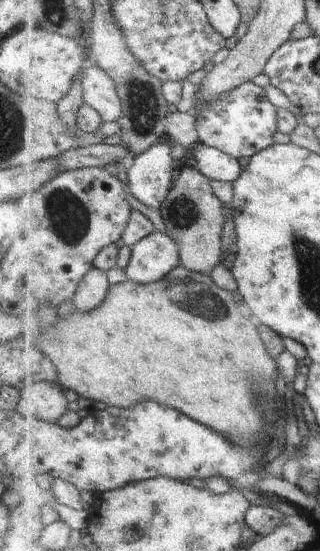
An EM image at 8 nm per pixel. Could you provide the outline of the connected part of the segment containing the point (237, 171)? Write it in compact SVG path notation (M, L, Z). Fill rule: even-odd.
M200 144L194 151L196 169L207 178L235 184L242 177L244 168L238 159L230 157L219 149Z

